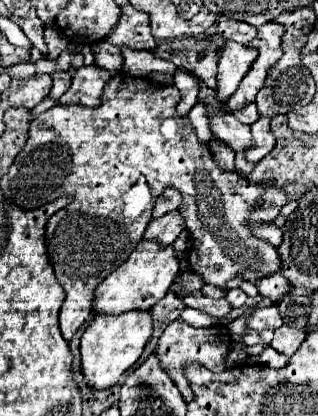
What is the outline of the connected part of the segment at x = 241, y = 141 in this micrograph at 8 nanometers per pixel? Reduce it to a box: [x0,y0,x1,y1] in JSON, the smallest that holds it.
[200,83,254,175]

